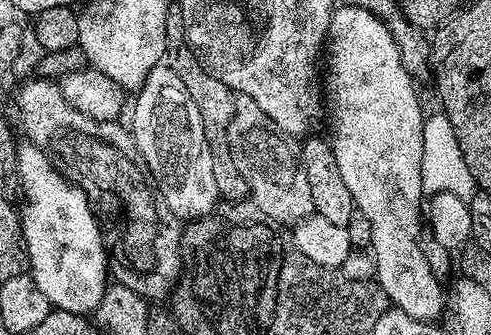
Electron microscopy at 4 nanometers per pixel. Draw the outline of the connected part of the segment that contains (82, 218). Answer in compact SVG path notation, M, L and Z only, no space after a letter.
M24 141L18 146L18 187L24 190L24 207L20 211L24 244L28 250L28 271L33 281L46 293L46 297L57 311L74 313L85 317L91 311L99 312L104 295L110 286L110 264L105 236L102 235L99 219L81 187L69 183L67 177L50 158L48 152L41 151L31 142Z

